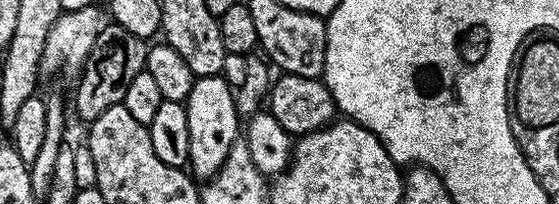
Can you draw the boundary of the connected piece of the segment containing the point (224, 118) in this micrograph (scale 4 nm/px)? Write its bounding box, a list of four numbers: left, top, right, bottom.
[186,75,242,178]

